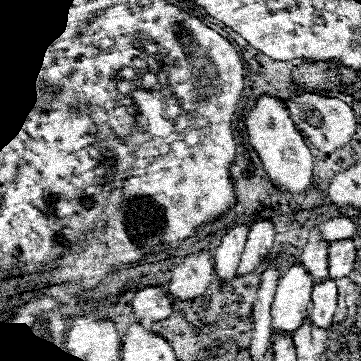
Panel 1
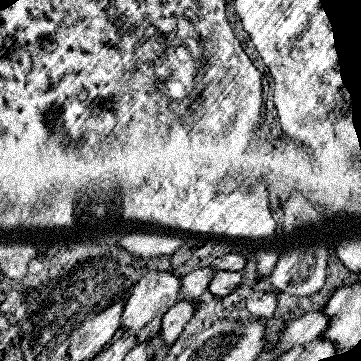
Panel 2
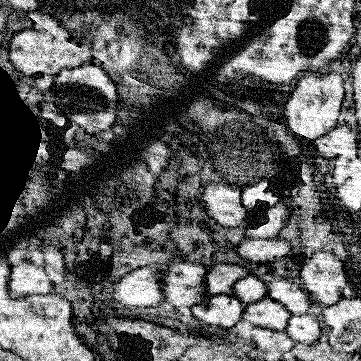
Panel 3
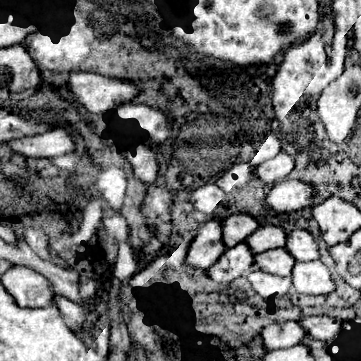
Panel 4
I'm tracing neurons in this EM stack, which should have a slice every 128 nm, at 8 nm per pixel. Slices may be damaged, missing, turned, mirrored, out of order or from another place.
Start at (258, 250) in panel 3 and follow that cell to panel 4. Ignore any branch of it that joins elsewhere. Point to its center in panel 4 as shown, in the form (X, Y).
(289, 196)

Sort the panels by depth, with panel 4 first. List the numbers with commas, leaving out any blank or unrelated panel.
4, 3, 1, 2

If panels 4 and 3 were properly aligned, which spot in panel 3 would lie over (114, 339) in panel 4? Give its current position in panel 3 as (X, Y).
(101, 352)

